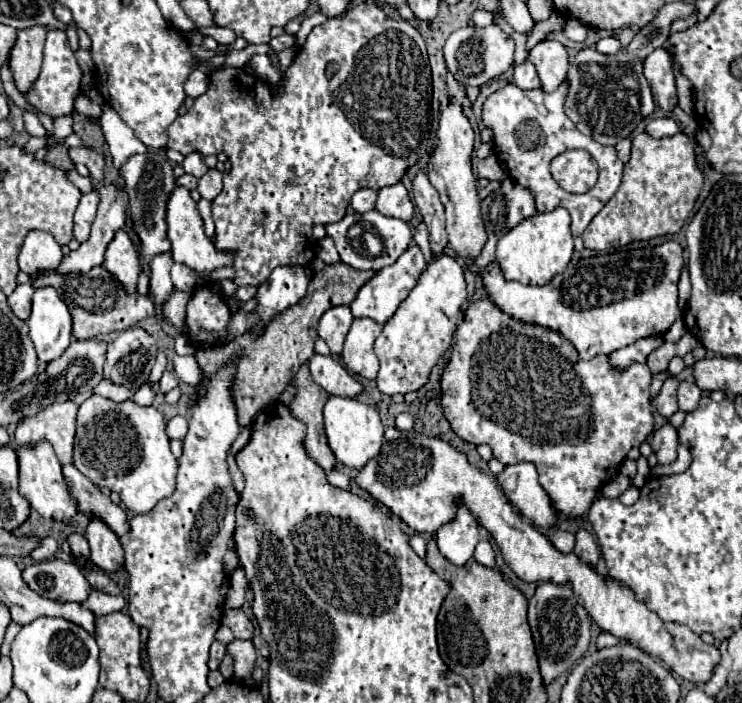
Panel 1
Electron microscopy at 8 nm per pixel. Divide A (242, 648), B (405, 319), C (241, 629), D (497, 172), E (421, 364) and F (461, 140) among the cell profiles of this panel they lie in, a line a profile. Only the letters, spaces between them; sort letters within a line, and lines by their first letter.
A
B E
C
D
F

